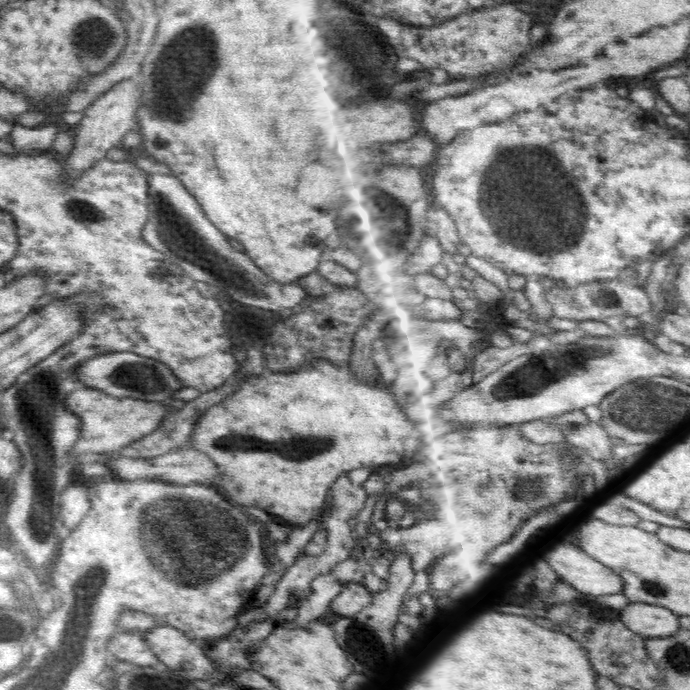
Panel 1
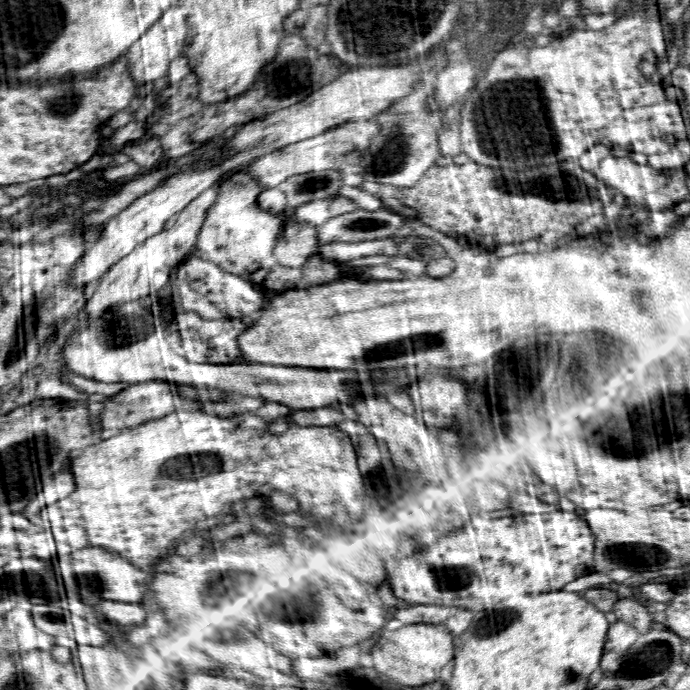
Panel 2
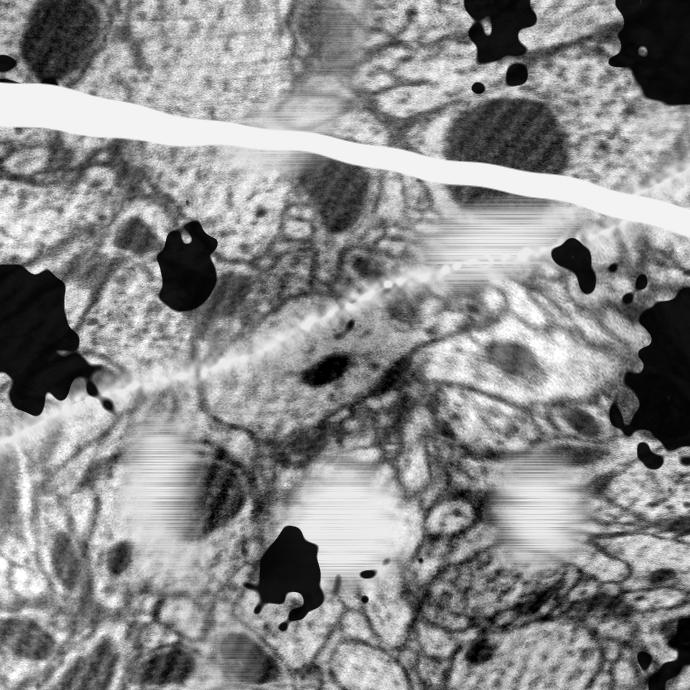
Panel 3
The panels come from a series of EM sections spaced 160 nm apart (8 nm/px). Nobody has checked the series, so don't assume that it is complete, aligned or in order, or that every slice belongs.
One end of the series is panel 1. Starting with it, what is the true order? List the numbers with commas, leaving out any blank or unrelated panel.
1, 3, 2

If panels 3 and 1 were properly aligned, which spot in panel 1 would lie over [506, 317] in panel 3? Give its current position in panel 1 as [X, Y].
[512, 360]

